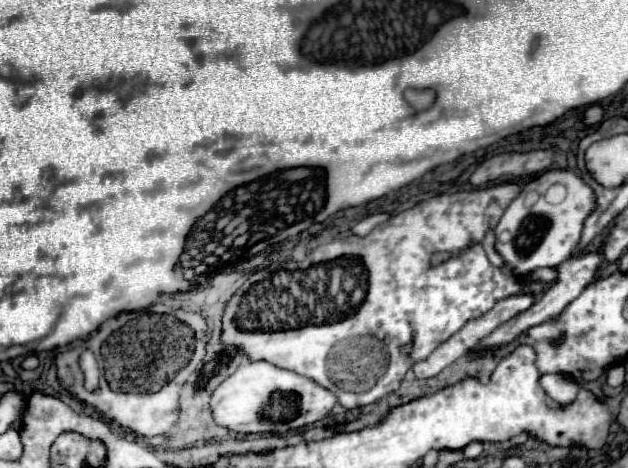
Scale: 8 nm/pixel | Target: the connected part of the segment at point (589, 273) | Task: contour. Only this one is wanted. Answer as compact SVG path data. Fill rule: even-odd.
M589 251L589 253L583 253L583 255L579 255L579 257L569 257L567 261L563 261L561 265L557 265L555 271L559 273L559 277L557 277L557 281L543 293L543 297L537 299L527 311L519 313L517 317L509 319L505 325L497 327L489 337L485 337L485 339L481 341L475 349L485 349L485 351L489 351L489 349L495 349L495 347L501 345L501 343L511 343L511 341L517 339L525 329L529 329L529 327L533 327L533 325L539 325L539 323L545 323L545 321L557 317L557 315L559 315L575 297L579 297L579 293L593 281L593 277L595 277L597 269L601 267L601 263L603 263L603 257L601 257L597 251Z

